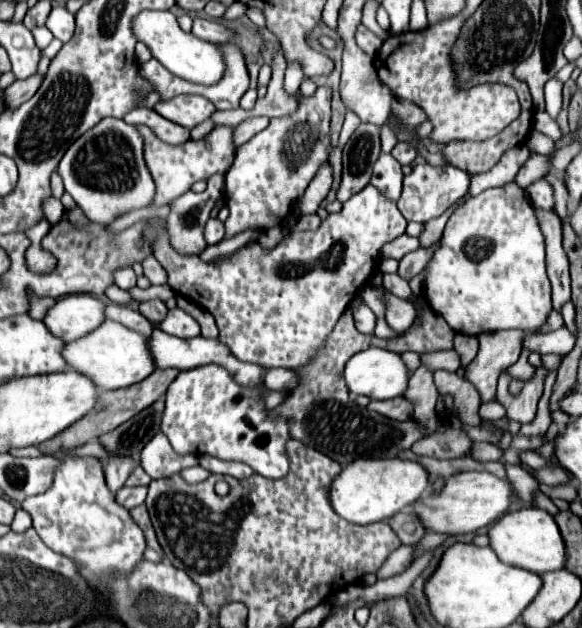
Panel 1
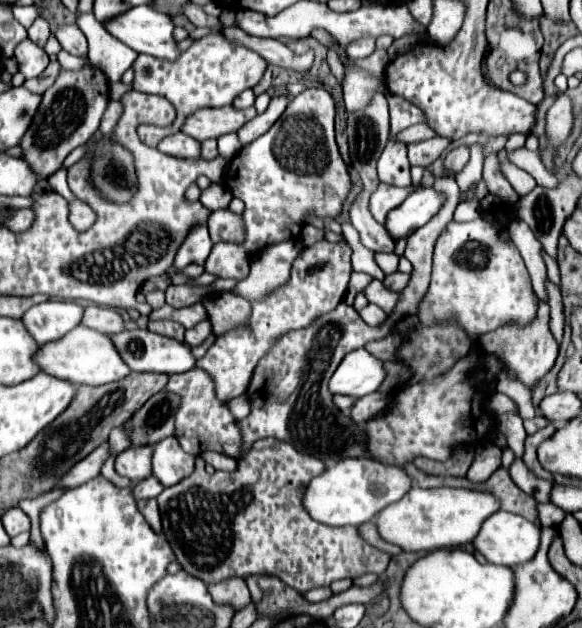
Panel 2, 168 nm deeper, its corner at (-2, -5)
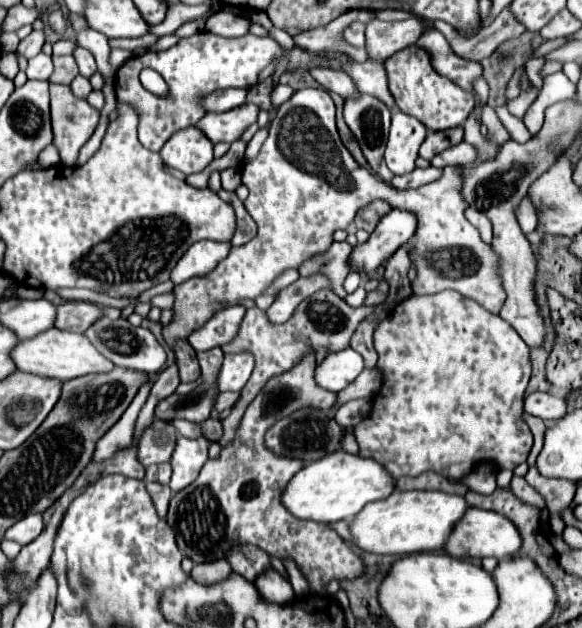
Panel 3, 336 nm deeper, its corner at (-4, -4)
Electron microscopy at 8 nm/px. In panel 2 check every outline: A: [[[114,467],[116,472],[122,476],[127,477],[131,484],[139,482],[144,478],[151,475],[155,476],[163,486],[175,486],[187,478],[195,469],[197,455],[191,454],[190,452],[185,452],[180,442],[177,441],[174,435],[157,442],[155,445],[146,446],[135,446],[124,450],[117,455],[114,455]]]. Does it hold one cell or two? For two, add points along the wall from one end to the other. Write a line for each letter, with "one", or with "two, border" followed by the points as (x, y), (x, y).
A: two, border (154, 445), (151, 457), (152, 474)

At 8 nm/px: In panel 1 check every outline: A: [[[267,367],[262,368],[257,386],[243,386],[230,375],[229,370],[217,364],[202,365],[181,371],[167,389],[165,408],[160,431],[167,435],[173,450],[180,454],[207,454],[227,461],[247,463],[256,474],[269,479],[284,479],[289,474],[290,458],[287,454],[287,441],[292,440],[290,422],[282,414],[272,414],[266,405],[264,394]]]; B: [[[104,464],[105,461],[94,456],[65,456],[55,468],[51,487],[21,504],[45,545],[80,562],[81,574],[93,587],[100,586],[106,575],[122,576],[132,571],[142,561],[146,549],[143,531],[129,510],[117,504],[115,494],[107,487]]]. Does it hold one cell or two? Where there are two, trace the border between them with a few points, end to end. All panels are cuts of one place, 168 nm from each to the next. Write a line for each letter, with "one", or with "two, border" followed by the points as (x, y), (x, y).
A: one
B: one

